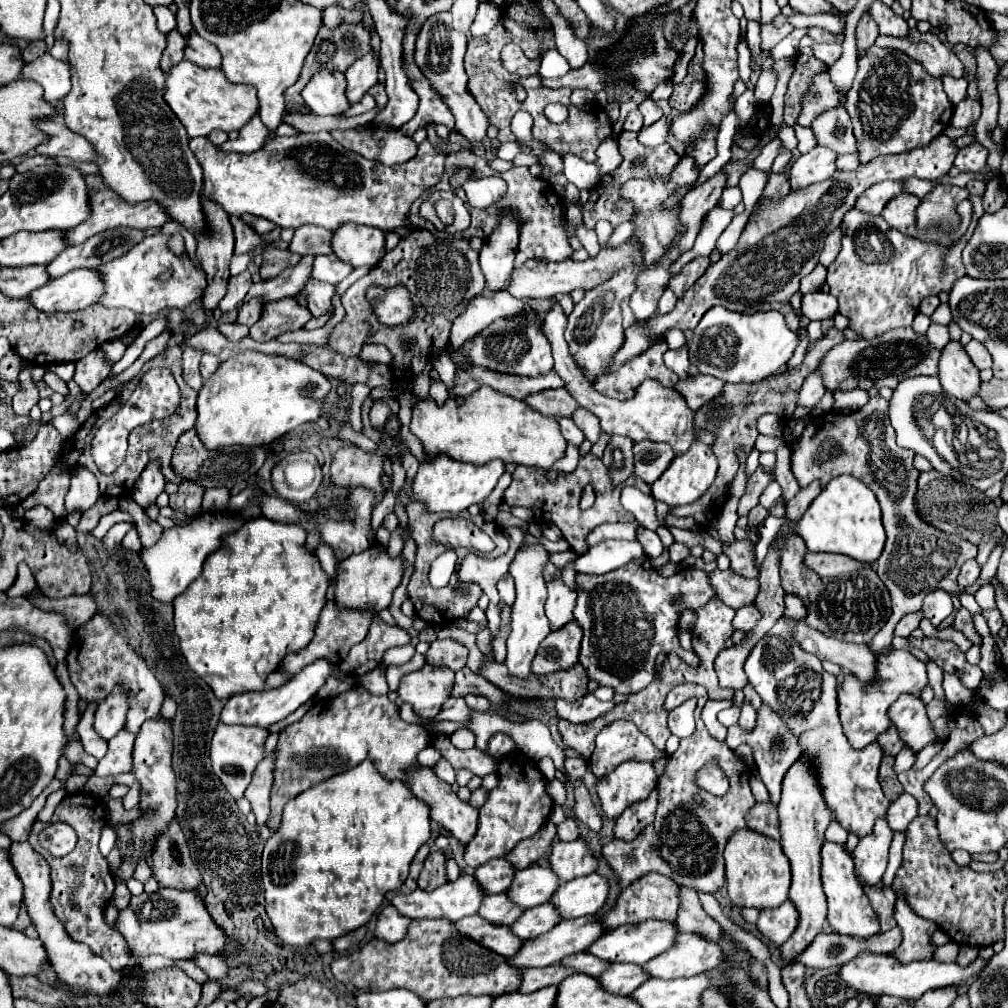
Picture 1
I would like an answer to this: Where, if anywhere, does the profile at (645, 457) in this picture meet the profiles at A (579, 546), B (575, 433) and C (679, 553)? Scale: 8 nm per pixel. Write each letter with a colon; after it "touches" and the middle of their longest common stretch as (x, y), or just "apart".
A: touches (642, 479)
B: apart
C: apart

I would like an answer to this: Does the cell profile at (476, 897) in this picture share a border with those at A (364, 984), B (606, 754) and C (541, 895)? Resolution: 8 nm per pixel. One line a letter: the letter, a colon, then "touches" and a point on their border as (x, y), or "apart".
A: touches (434, 918)
B: apart
C: apart

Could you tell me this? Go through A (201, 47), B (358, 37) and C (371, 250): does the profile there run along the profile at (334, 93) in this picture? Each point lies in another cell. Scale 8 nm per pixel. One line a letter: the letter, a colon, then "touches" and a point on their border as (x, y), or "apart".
A: apart
B: touches (308, 81)
C: apart

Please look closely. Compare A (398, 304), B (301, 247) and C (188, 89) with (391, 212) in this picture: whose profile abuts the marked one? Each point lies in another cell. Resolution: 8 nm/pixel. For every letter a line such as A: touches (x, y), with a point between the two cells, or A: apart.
A: apart
B: touches (315, 225)
C: touches (198, 136)

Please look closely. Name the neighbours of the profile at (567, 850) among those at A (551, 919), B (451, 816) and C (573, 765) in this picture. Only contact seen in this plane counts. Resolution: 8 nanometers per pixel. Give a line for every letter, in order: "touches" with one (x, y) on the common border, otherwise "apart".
A: apart
B: apart
C: apart

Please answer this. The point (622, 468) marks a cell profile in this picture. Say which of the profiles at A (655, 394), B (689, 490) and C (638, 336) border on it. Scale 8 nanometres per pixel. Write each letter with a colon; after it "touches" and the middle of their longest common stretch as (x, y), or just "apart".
A: touches (623, 435)
B: apart
C: apart

